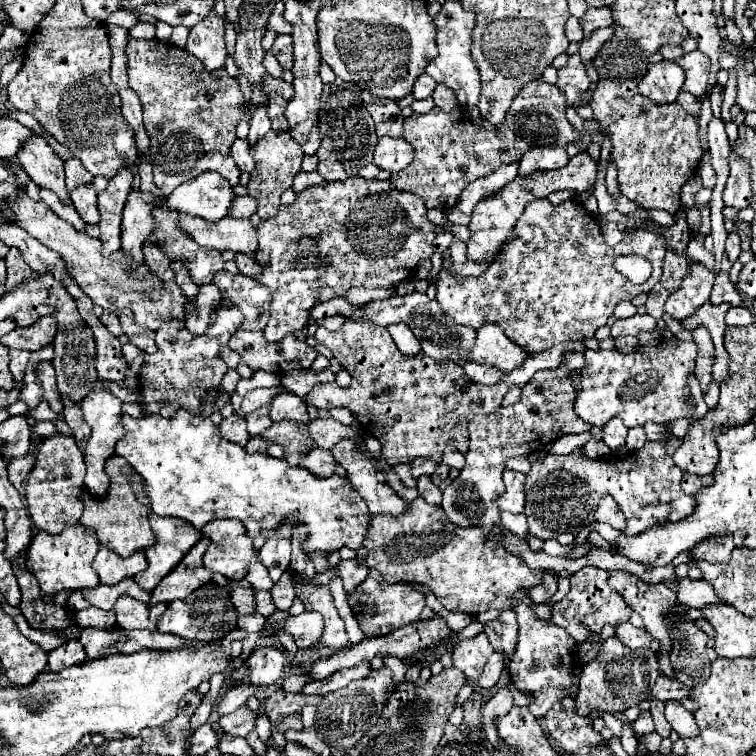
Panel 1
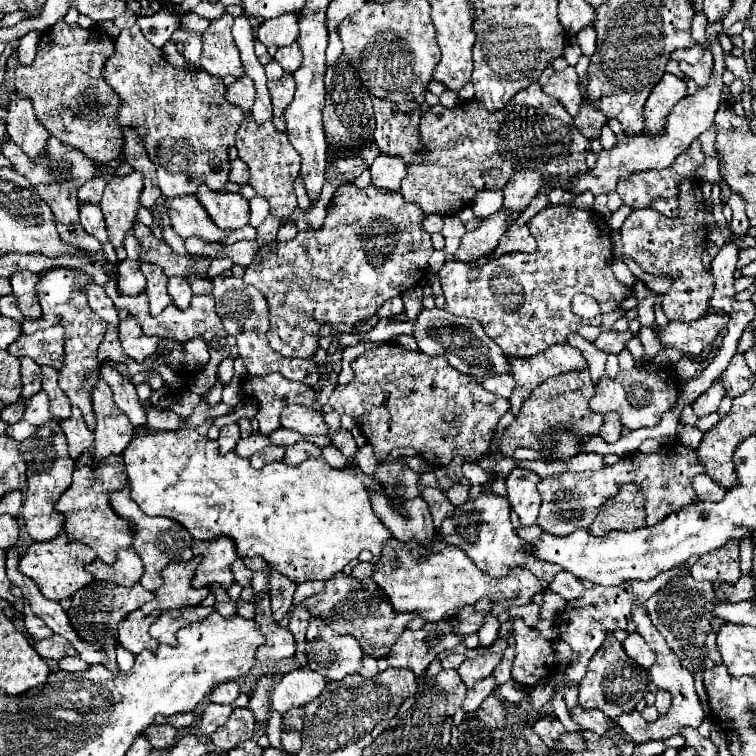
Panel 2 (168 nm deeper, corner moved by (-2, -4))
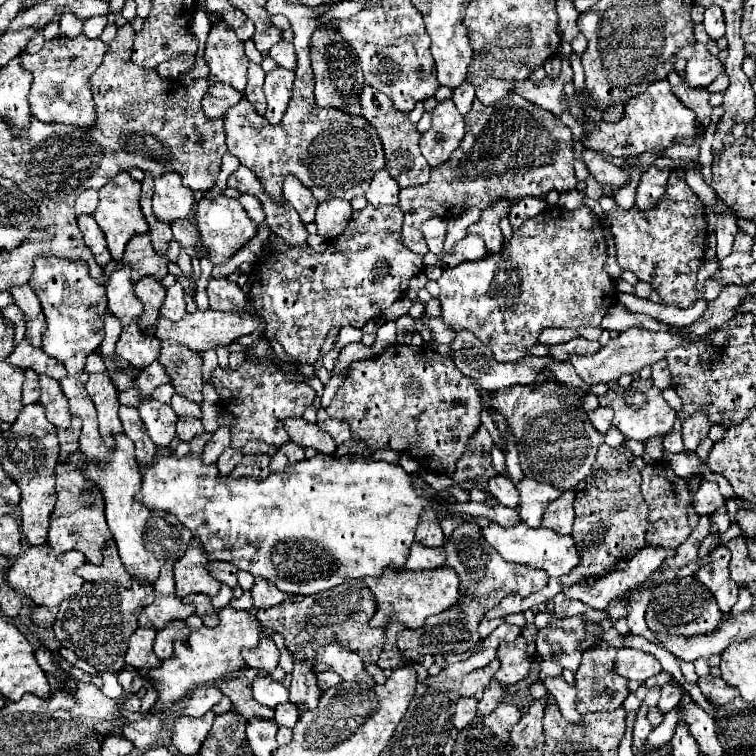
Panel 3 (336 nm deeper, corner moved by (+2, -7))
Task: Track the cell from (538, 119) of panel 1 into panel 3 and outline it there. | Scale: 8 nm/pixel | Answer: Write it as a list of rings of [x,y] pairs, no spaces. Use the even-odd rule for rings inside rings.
[[[518,94],[506,96],[496,106],[484,106],[478,100],[472,102],[472,110],[464,116],[466,122],[466,134],[458,148],[450,154],[450,160],[446,164],[440,164],[438,168],[432,168],[430,180],[422,186],[404,188],[400,190],[400,202],[398,206],[404,212],[404,226],[402,226],[402,242],[412,252],[422,252],[422,256],[429,252],[425,240],[420,234],[420,224],[428,218],[440,216],[440,218],[454,218],[460,216],[468,208],[480,208],[486,210],[492,206],[492,202],[500,198],[518,200],[524,196],[538,196],[544,198],[550,190],[570,192],[576,188],[576,174],[574,174],[574,148],[572,148],[572,132],[562,120],[544,108],[538,108],[524,100]]]

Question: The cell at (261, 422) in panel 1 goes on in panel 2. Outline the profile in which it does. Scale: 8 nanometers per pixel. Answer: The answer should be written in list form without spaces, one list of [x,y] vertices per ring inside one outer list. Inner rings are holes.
[[[268,373],[264,377],[248,375],[242,381],[244,396],[256,399],[260,423],[260,433],[270,435],[280,427],[280,411],[288,405],[312,407],[316,401],[316,389],[304,383],[286,381],[278,373]],[[250,387],[250,389],[249,389]]]

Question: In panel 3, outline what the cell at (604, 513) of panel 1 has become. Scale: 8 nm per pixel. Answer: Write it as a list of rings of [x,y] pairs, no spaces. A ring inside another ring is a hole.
[[[603,443],[590,476],[576,486],[576,518],[572,538],[580,550],[582,562],[574,568],[574,574],[558,578],[560,588],[556,588],[556,592],[590,576],[600,576],[604,570],[610,570],[618,558],[632,556],[646,546],[644,536],[648,528],[648,504],[640,492],[640,470],[630,470],[630,458],[632,454],[622,446],[612,448]]]

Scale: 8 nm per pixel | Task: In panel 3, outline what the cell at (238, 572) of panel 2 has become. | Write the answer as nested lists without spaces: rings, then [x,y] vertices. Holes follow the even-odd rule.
[[[214,560],[212,564],[210,564],[210,574],[216,578],[216,580],[220,580],[222,584],[228,584],[230,588],[236,588],[238,586],[238,580],[236,580],[236,567],[227,562],[218,562],[218,560]]]

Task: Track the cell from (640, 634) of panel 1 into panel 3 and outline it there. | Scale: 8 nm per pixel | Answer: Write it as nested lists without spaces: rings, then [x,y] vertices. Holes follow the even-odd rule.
[[[620,648],[616,654],[616,672],[628,680],[646,682],[650,676],[662,672],[662,666],[652,654],[634,648]]]

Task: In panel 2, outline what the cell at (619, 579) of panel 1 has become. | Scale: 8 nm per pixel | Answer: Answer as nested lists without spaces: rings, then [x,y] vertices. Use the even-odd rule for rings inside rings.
[[[634,605],[634,613],[632,613],[632,619],[638,627],[638,633],[646,639],[646,643],[650,645],[650,649],[656,653],[656,663],[652,665],[650,669],[650,677],[654,681],[654,685],[658,685],[658,689],[666,689],[670,691],[672,695],[672,705],[668,709],[666,715],[658,717],[654,723],[646,723],[646,741],[662,741],[662,739],[668,739],[668,737],[674,737],[680,733],[680,729],[684,727],[694,727],[698,729],[704,721],[704,709],[702,709],[702,703],[694,691],[694,679],[692,679],[692,673],[688,669],[682,667],[680,659],[674,655],[674,651],[666,645],[664,637],[656,631],[656,627],[652,625],[650,617],[646,617],[646,611],[644,611],[644,605]]]

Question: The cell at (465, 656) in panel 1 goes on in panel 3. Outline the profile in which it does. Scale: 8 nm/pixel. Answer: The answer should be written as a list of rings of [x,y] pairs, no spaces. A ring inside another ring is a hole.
[[[495,658],[484,668],[480,670],[472,670],[462,678],[462,688],[460,688],[460,696],[474,696],[474,698],[482,698],[482,692],[490,680],[490,676],[499,670],[500,662]]]

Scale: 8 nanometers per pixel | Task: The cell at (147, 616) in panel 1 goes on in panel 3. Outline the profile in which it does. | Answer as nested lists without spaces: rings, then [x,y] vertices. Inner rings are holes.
[[[138,628],[134,636],[128,640],[126,664],[132,668],[154,668],[160,666],[160,660],[152,652],[152,642],[156,636],[156,628]]]

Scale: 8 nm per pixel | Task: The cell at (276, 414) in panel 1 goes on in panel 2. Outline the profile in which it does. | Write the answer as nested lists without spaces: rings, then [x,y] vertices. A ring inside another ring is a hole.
[[[290,405],[282,411],[282,427],[298,431],[300,435],[326,435],[328,425],[322,419],[322,413],[304,407],[304,405]]]

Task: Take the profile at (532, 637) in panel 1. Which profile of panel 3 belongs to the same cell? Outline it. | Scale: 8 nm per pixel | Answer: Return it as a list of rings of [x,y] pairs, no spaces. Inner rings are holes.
[[[518,636],[514,642],[506,642],[498,646],[498,660],[500,660],[500,670],[494,674],[494,678],[508,686],[524,680],[530,670],[532,670],[532,656],[526,654],[528,642],[524,636]]]

